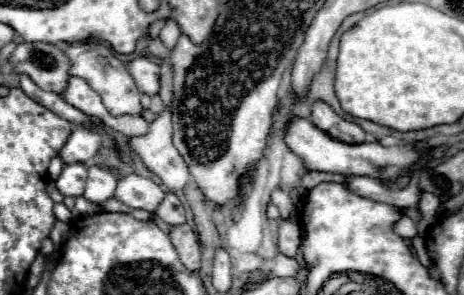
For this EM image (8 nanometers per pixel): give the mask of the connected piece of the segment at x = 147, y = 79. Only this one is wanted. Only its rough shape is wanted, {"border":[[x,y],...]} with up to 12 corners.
{"border":[[150,57],[128,65],[136,87],[146,95],[160,89],[160,65]]}

